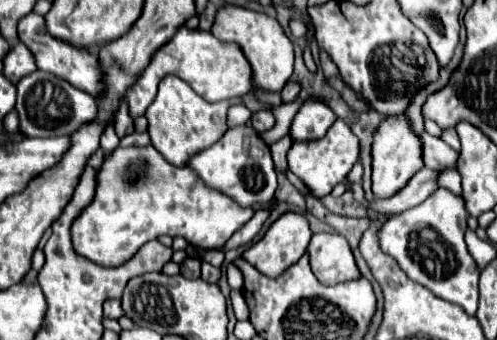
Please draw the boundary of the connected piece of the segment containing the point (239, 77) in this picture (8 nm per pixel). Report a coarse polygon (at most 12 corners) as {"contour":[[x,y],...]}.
{"contour":[[189,31],[153,55],[129,87],[131,119],[167,73],[205,101],[257,91],[239,45]]}

